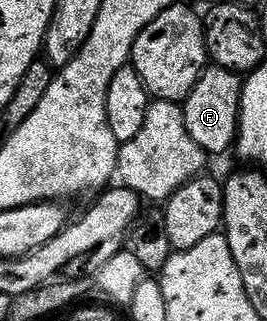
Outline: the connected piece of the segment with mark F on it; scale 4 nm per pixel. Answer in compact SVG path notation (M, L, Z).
M216 65L206 66L180 104L183 125L187 125L191 141L195 141L195 145L199 145L210 156L221 155L228 147L230 150L234 146L237 138L237 118L241 112L242 82L242 76L238 72Z

